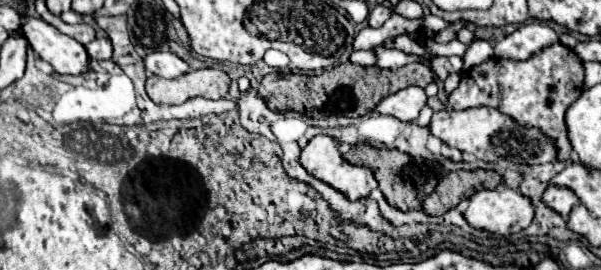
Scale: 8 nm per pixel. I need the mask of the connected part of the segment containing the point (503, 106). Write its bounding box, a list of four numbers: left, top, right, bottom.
[449,43,583,161]

